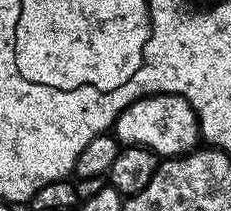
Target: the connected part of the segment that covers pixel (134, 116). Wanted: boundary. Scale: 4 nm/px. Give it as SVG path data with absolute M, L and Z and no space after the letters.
M160 92L156 96L141 96L114 120L112 129L119 145L149 148L160 158L185 156L199 147L198 116L182 96Z

